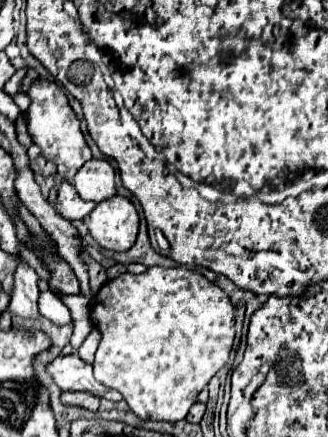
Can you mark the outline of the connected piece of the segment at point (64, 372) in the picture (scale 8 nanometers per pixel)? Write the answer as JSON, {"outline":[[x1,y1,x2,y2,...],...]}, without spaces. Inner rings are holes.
{"outline":[[70,354,70,356,58,356,54,358,50,364,46,364,46,372,52,376,54,384,66,392,90,392,94,396,100,398,108,398,108,400,122,400,120,392,106,388,104,384,100,384,94,374,92,374,92,364,86,364,78,354]]}

